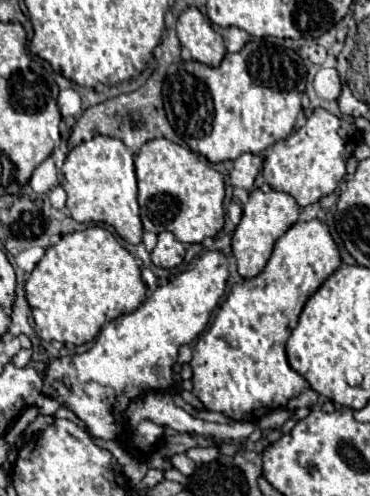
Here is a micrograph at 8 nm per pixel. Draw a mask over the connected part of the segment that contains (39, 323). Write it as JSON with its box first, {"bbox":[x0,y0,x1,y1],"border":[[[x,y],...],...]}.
{"bbox":[25,226,147,344],"border":[[[93,226],[83,232],[65,234],[55,246],[47,248],[25,282],[25,296],[31,306],[35,330],[43,340],[85,344],[107,322],[137,308],[147,298],[147,286],[141,280],[135,258],[107,228]]]}

